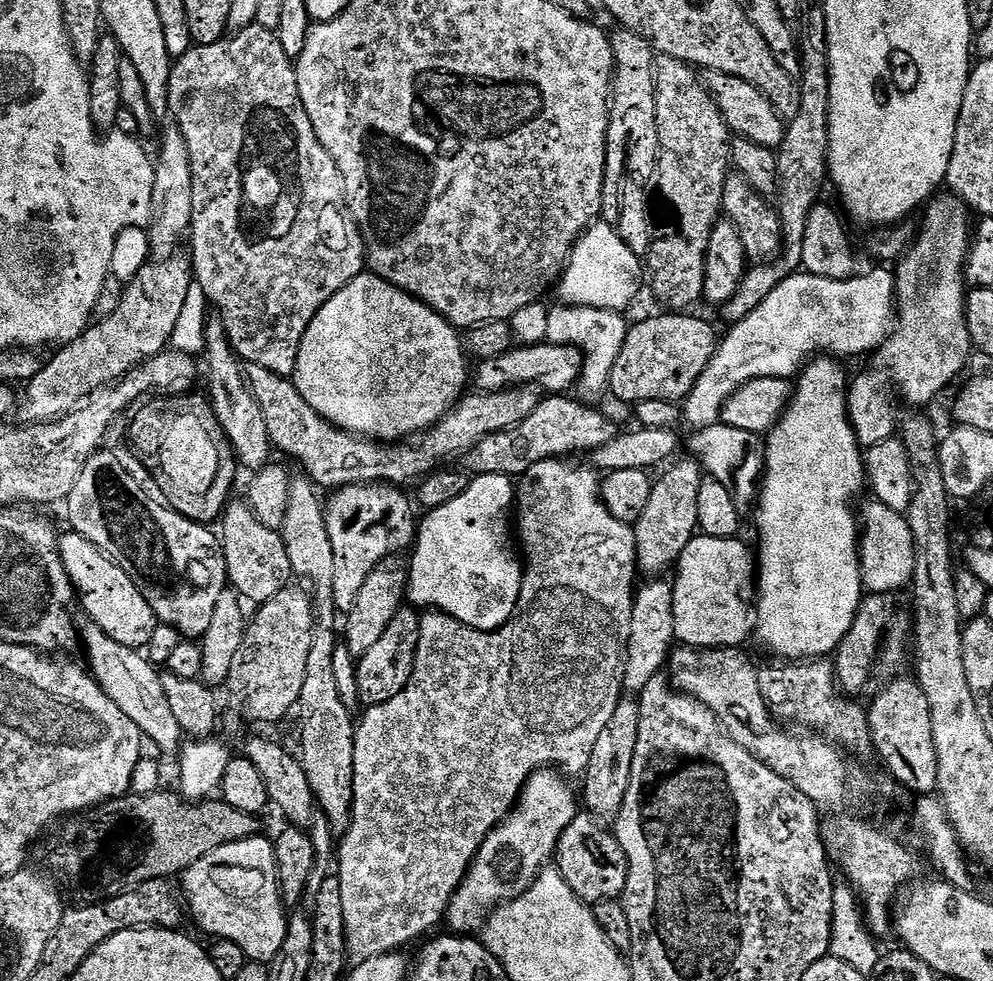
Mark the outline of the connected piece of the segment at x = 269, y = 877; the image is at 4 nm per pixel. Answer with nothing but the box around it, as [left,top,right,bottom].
[182,835,288,962]

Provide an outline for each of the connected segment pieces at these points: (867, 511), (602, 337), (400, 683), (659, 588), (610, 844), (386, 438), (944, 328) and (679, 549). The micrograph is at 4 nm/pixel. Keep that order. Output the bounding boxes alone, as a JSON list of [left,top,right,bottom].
[[860,502,916,594],[546,306,630,396],[355,606,421,706],[624,578,676,694],[554,814,628,906],[290,270,470,442],[848,194,974,449],[634,459,705,578]]

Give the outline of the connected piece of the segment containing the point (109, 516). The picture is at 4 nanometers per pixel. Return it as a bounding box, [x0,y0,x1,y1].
[66,450,229,638]

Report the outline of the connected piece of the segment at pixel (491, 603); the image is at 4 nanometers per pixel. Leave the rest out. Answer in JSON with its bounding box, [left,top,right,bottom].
[407,474,522,632]

